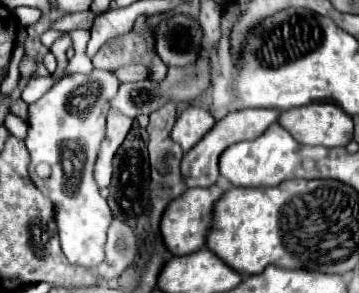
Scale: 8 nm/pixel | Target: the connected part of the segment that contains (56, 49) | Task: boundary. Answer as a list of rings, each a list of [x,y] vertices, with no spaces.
[[[63,33],[61,35],[61,39],[57,39],[53,45],[51,45],[51,53],[57,57],[57,61],[59,61],[59,67],[57,67],[57,71],[55,71],[55,81],[59,81],[59,75],[63,73],[63,69],[65,69],[65,65],[67,65],[67,57],[65,57],[65,51],[69,49],[69,47],[73,47],[73,41],[71,41],[71,37],[69,37],[69,33]]]

